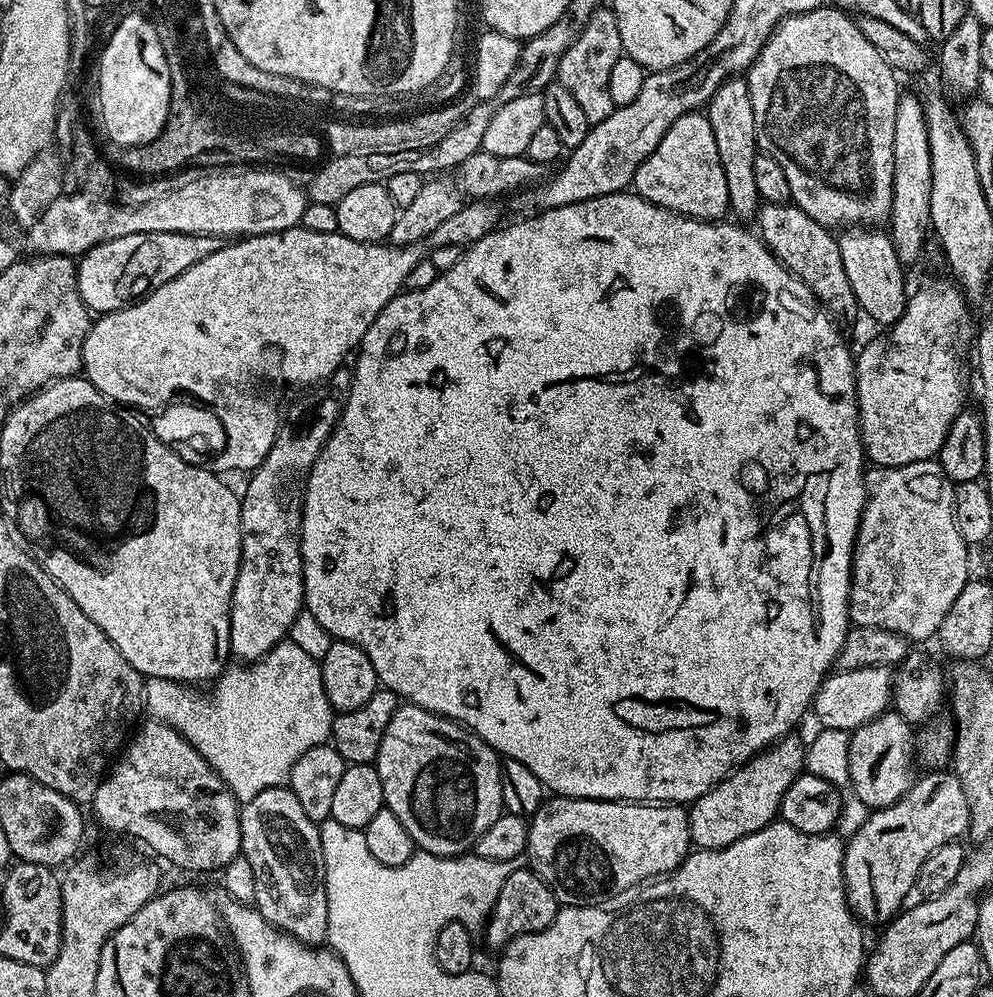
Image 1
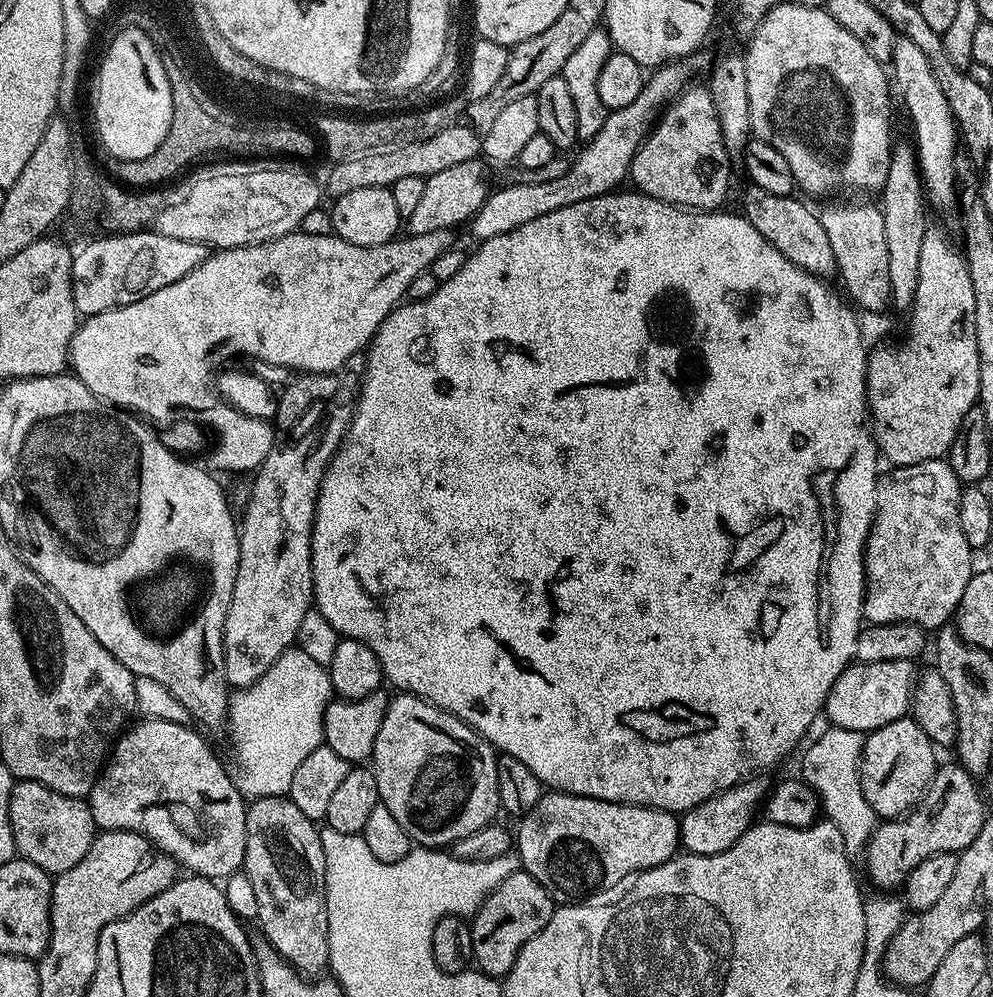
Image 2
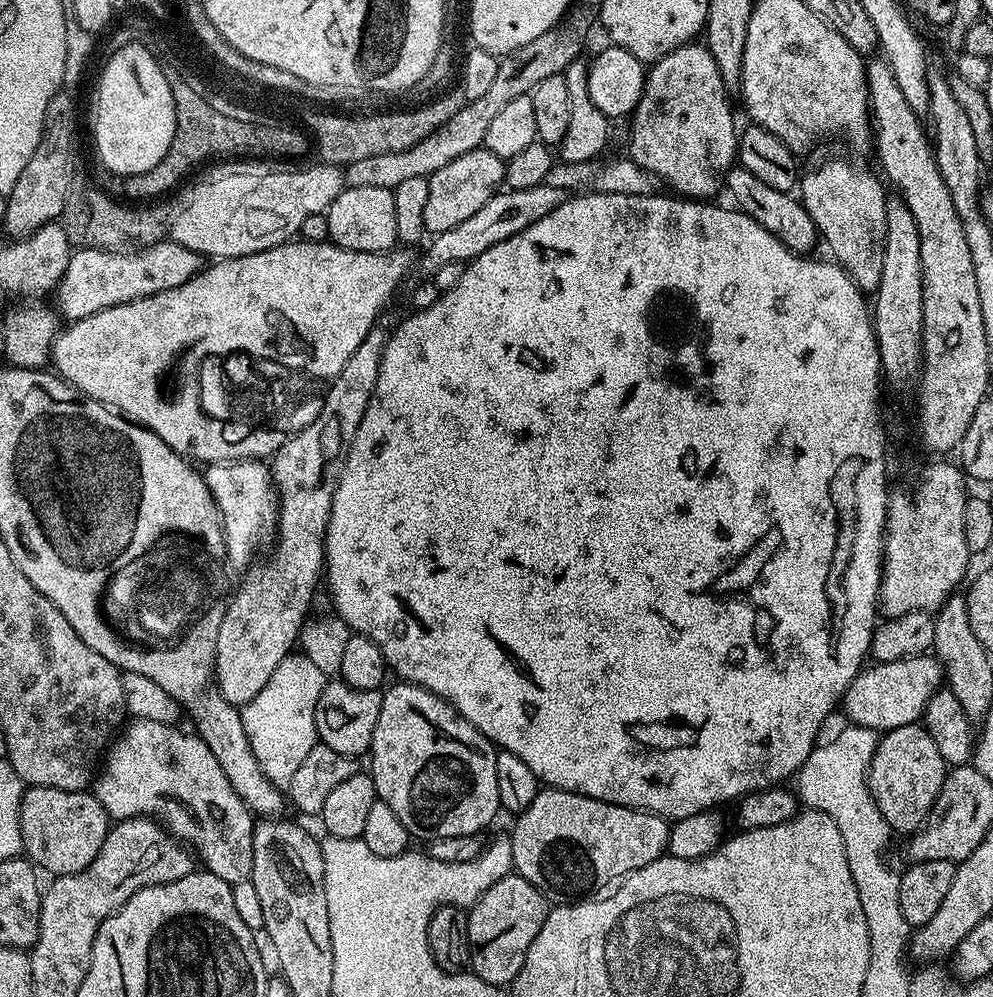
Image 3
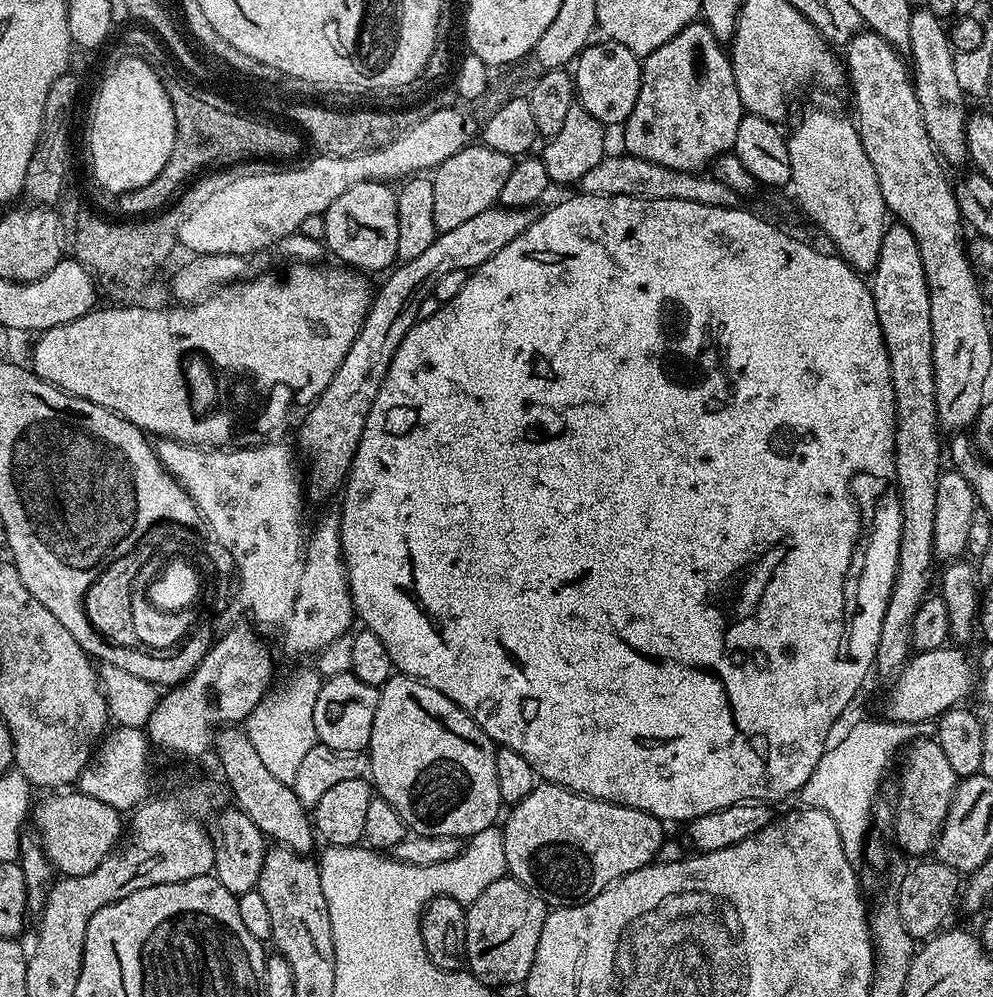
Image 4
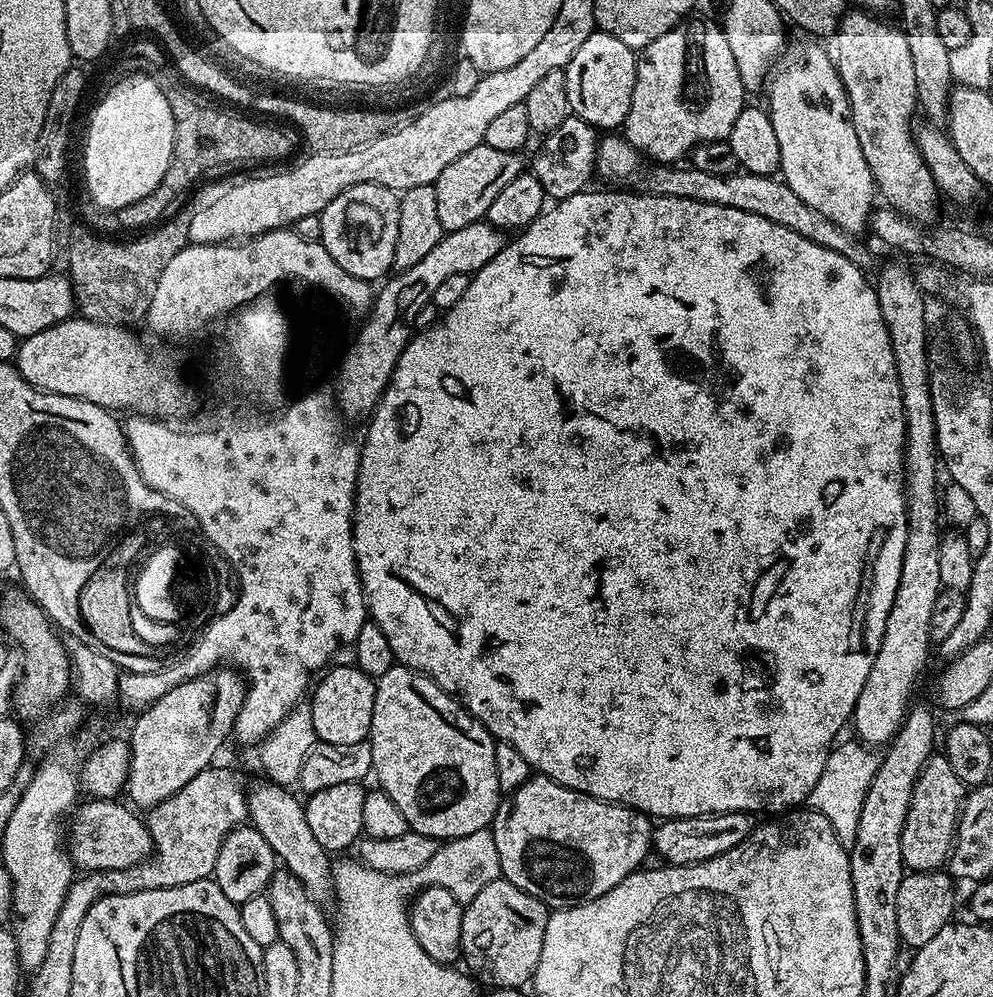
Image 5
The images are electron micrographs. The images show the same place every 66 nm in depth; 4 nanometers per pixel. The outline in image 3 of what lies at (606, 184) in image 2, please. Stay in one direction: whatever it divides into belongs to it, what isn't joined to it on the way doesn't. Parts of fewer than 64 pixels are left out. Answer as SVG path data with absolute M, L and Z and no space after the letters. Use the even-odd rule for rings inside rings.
M545 183L526 190L497 192L490 198L490 202L486 202L486 206L482 206L482 210L478 210L478 214L466 218L466 222L458 222L454 230L437 232L431 237L432 245L428 248L428 261L424 264L425 273L435 272L438 266L446 262L458 262L459 260L467 262L478 258L478 254L490 250L490 246L498 242L506 242L514 234L526 230L526 226L534 226L538 218L546 218L546 214L550 214L550 210L557 208L565 198L565 189L552 188Z

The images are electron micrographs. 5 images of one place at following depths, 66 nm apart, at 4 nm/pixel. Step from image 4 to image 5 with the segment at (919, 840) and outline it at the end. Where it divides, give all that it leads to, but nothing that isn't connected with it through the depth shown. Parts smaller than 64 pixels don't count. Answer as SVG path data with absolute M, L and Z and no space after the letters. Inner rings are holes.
M934 754L916 779L912 791L912 808L902 826L902 858L905 869L914 872L935 872L945 867L952 855L960 810L964 806L966 785L954 774L943 754Z

